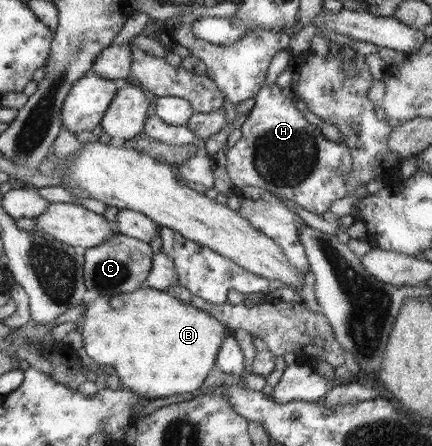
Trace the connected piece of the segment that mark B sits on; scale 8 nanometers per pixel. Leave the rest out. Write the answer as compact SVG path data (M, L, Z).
M148 285L133 293L96 297L93 303L87 304L81 328L88 357L98 365L114 367L122 387L152 400L196 391L206 381L214 361L218 361L219 349L226 339L226 326L213 314Z

